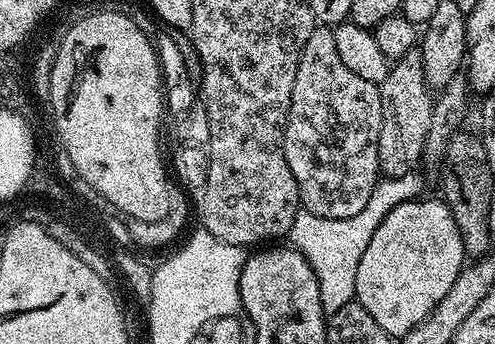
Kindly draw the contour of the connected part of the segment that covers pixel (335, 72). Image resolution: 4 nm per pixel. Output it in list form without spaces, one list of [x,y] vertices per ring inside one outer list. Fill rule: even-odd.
[[[315,26],[296,65],[296,85],[292,85],[292,101],[286,118],[286,130],[282,133],[282,148],[288,169],[292,169],[292,177],[296,177],[301,206],[316,217],[356,217],[356,213],[368,205],[368,197],[372,197],[372,189],[380,178],[378,146],[382,110],[378,88],[379,84],[364,81],[364,77],[352,73],[352,69],[340,61],[336,37],[329,26]]]

